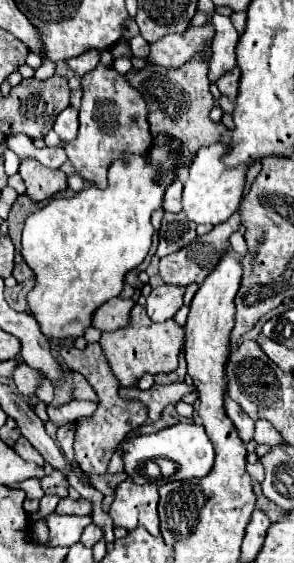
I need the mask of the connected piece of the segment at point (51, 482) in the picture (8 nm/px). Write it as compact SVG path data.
M53 470L53 474L41 478L41 486L43 486L45 494L57 494L59 498L65 498L67 490L69 490L67 478L61 472L57 472L57 470Z

